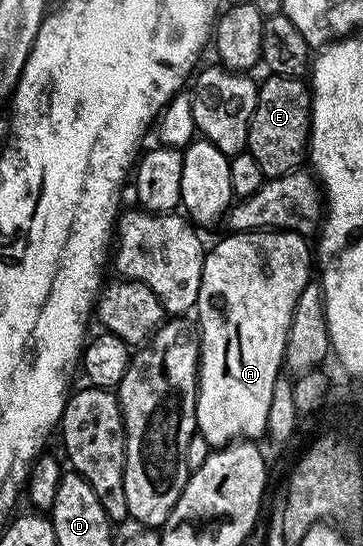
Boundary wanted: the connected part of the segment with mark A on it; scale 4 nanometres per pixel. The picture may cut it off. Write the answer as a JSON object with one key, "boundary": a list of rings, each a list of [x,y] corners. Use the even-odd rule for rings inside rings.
{"boundary":[[[256,230],[232,232],[224,237],[203,257],[201,290],[194,307],[194,311],[199,312],[199,393],[195,427],[212,449],[235,441],[254,441],[266,433],[273,386],[281,379],[287,355],[291,315],[301,290],[305,290],[313,276],[312,245],[310,248],[308,237],[298,232]]]}

